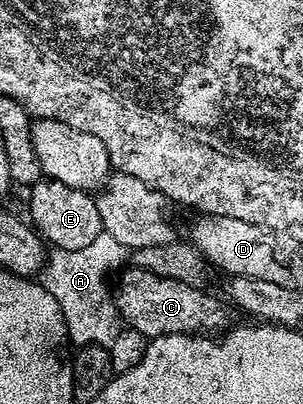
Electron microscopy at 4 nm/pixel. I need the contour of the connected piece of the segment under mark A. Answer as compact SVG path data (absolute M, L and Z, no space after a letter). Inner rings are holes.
M103 231L84 249L51 250L42 264L40 282L52 297L56 297L56 305L60 305L60 313L64 313L64 325L70 334L71 344L85 345L100 343L108 345L117 337L120 330L118 307L114 303L111 284L106 284L110 270L121 261L124 248L116 243L112 233Z

